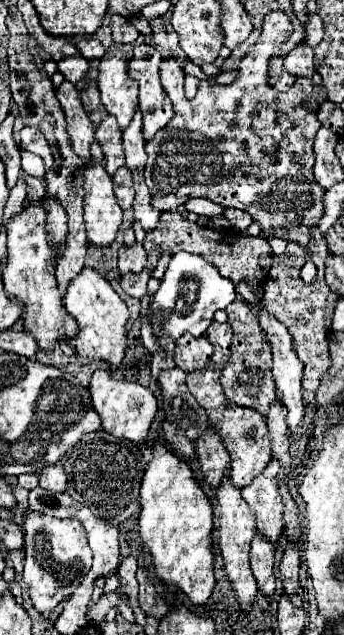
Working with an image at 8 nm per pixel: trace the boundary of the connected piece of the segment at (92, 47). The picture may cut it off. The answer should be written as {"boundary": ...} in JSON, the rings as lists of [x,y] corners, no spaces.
{"boundary":[[[83,39],[77,43],[77,49],[85,59],[101,59],[105,55],[105,47],[97,39]]]}

